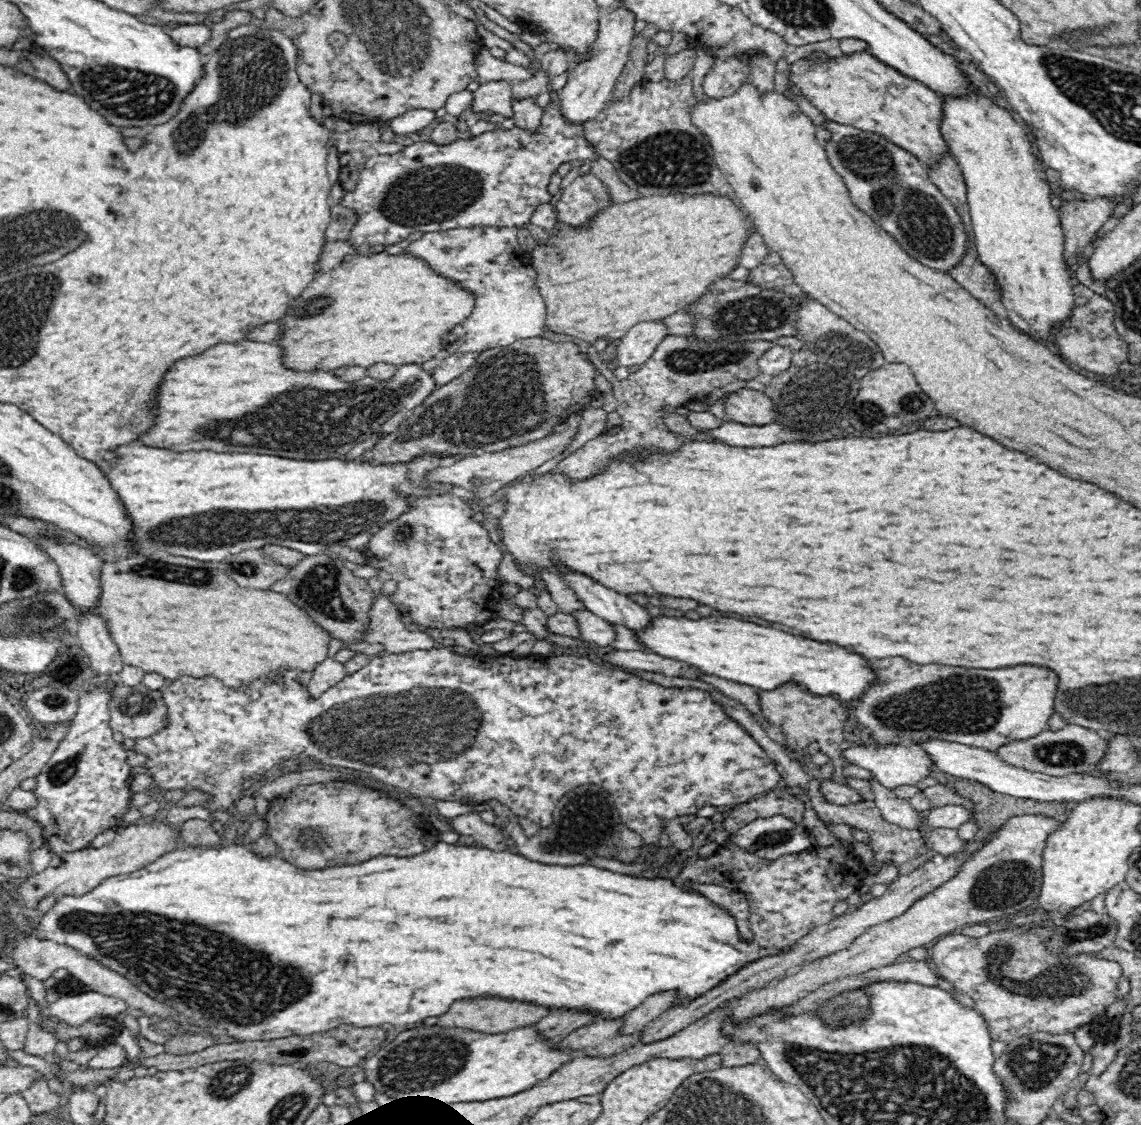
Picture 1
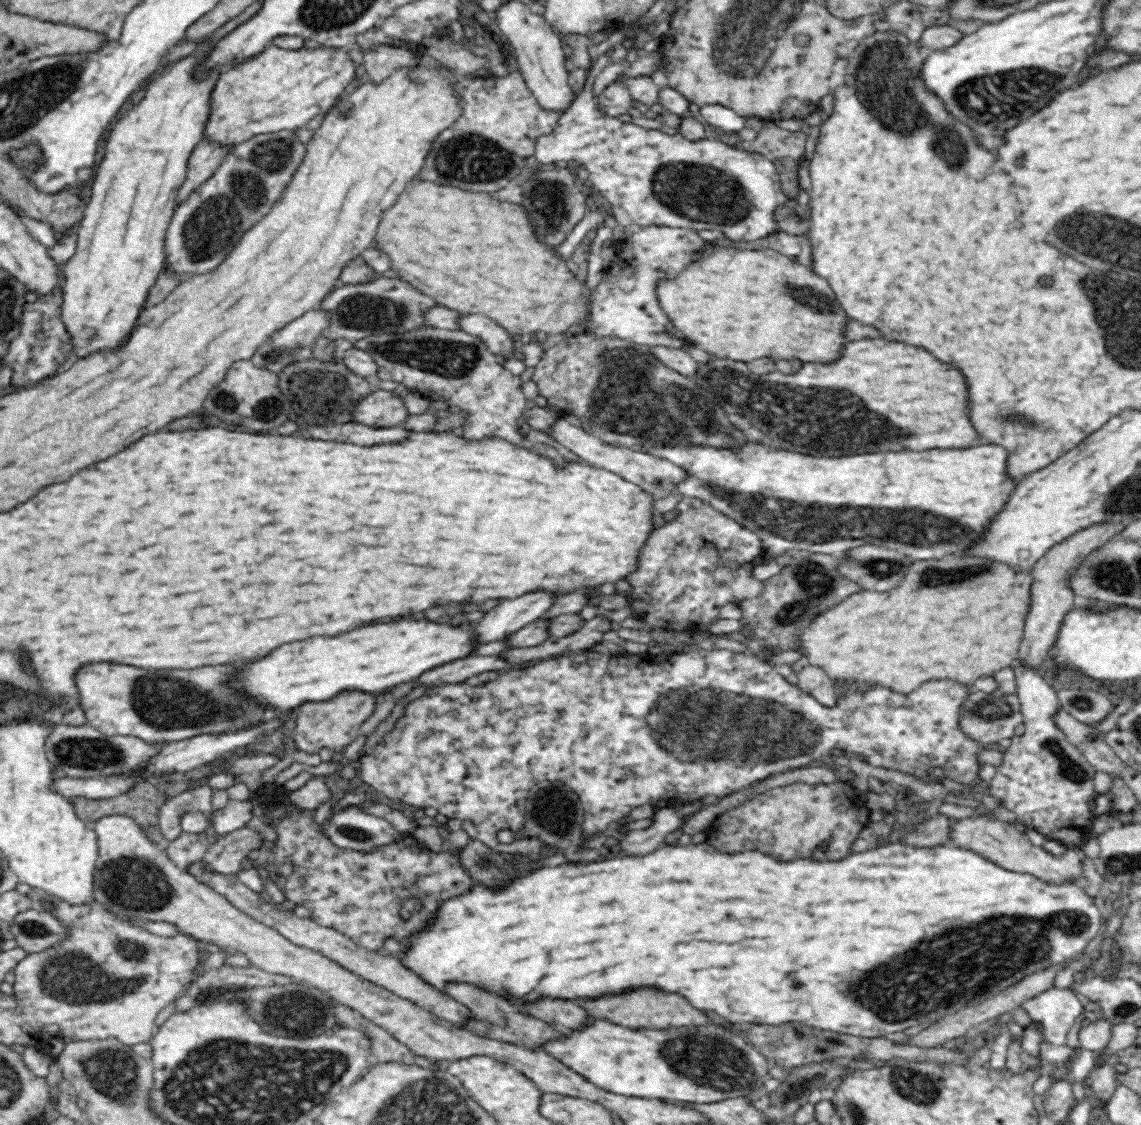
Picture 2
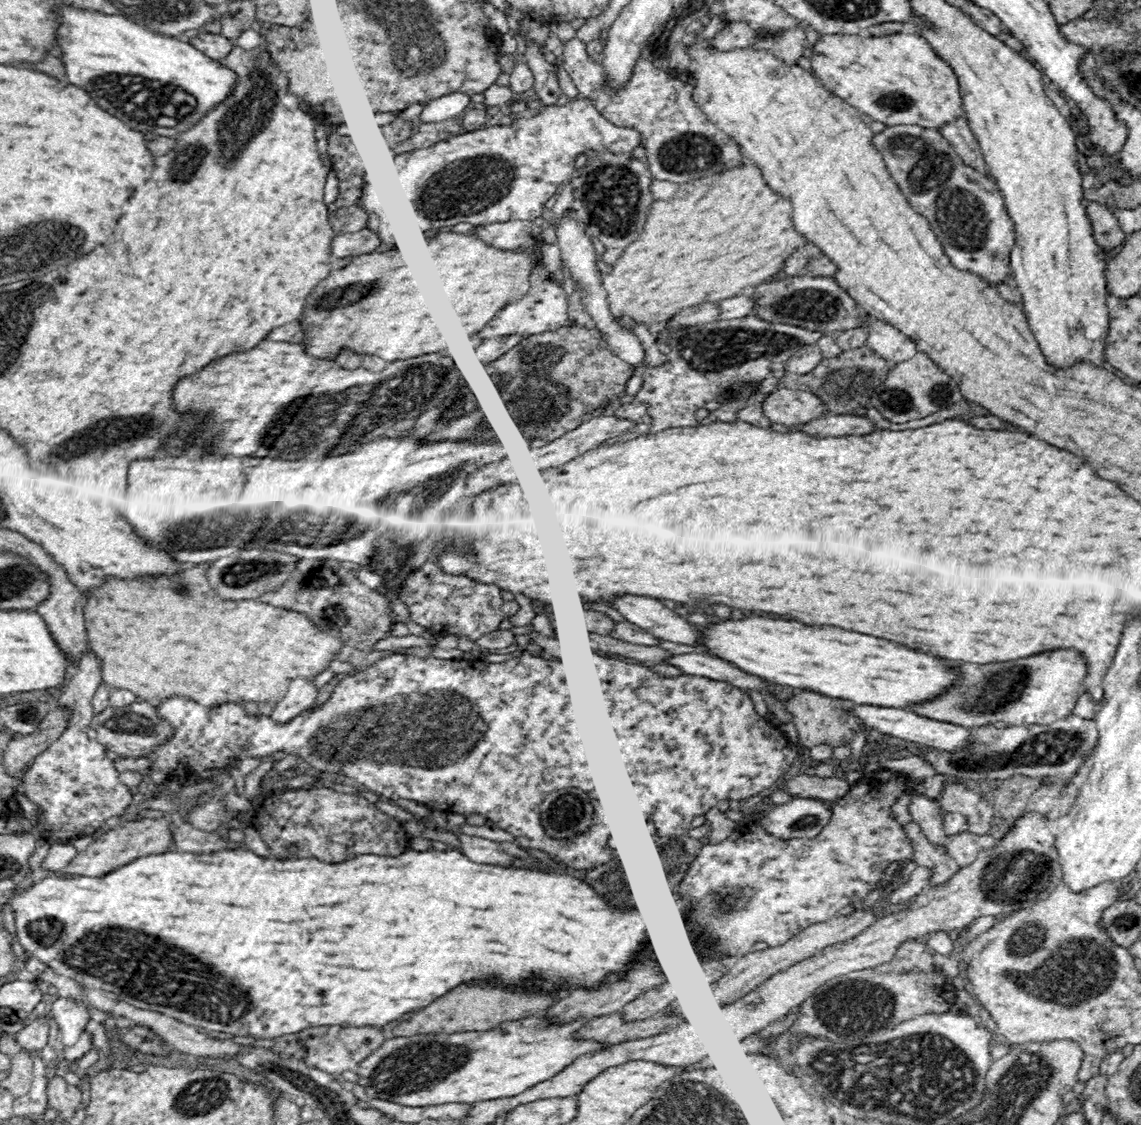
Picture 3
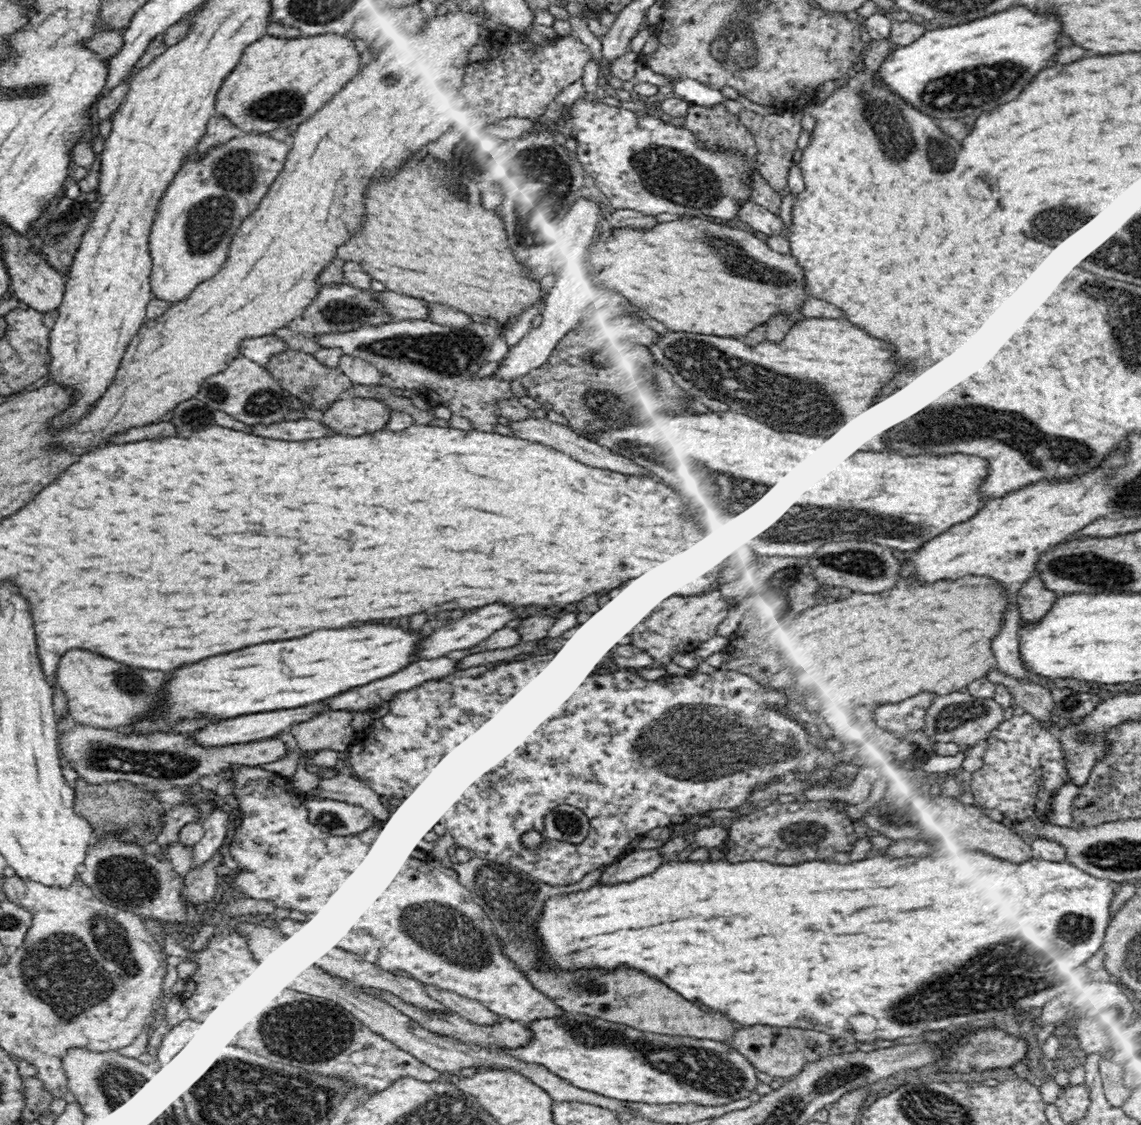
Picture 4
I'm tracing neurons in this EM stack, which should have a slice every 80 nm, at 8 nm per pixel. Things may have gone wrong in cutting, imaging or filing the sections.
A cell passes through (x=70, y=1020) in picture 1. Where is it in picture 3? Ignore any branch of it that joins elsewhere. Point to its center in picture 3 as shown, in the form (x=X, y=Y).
(x=71, y=1017)

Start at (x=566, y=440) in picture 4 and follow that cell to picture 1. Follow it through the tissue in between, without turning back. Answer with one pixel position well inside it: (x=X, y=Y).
(x=484, y=475)

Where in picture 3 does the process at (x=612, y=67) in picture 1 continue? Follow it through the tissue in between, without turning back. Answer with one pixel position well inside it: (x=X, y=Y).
(x=647, y=11)

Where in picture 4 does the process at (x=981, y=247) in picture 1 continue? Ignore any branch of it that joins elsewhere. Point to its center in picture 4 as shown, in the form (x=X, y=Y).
(x=105, y=300)

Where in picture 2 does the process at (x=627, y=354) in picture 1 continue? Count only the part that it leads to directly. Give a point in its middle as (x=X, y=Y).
(x=499, y=342)

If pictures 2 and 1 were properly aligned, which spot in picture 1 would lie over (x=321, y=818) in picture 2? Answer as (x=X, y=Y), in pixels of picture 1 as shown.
(x=819, y=818)

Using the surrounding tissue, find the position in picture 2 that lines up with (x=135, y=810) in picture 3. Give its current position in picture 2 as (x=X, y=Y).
(x=975, y=802)

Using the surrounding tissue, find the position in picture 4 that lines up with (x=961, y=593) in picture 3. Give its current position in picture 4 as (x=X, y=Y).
(x=188, y=602)

